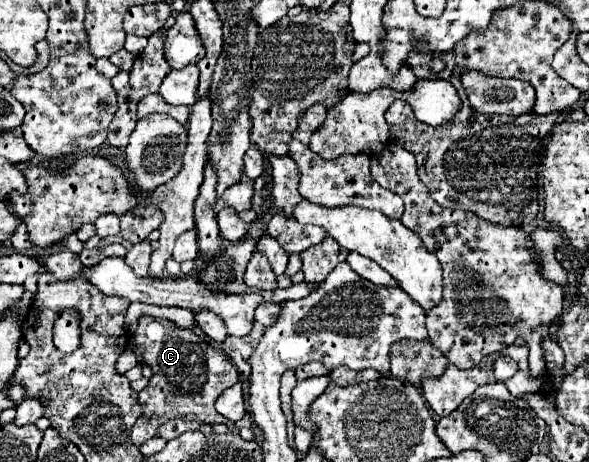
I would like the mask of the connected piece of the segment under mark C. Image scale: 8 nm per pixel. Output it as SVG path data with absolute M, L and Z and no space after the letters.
M142 316L134 334L134 346L144 348L144 360L154 372L148 386L138 394L142 416L132 426L130 434L136 446L156 436L158 426L172 418L196 420L204 424L226 424L234 430L234 422L220 416L214 402L226 388L238 382L238 370L222 350L206 342L204 334L198 336L194 330L182 330L170 320Z

